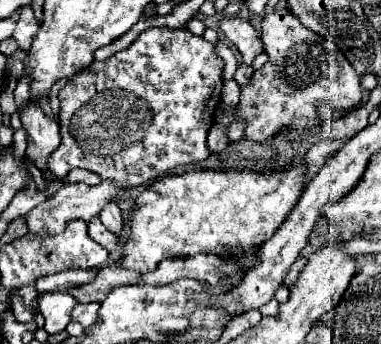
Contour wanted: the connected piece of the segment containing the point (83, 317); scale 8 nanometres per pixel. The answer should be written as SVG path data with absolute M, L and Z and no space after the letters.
M78 304L74 310L72 310L72 320L80 322L84 328L92 326L96 322L96 316L98 316L98 308L100 304Z

